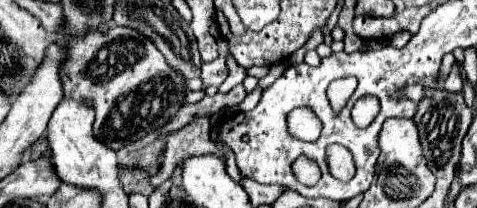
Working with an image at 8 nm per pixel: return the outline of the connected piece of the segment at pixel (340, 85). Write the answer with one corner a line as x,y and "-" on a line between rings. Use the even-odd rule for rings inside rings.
346,77
334,80
327,89
327,97
336,113
339,113
346,105
348,99
354,93
358,81
355,77

